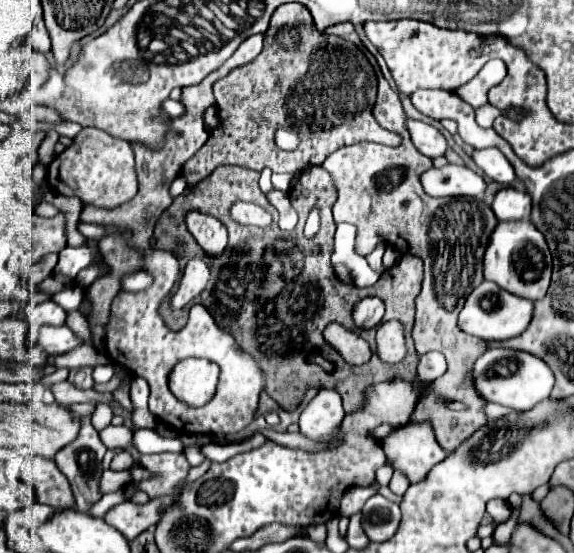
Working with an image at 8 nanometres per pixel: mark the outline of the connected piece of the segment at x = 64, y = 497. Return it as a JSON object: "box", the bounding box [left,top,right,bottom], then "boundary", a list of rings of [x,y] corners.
{"box":[22,456,74,508],"boundary":[[[36,456],[32,464],[22,472],[22,480],[34,486],[36,498],[42,504],[52,504],[60,508],[70,508],[74,504],[74,496],[70,490],[70,482],[58,470],[54,460],[46,460]]]}

